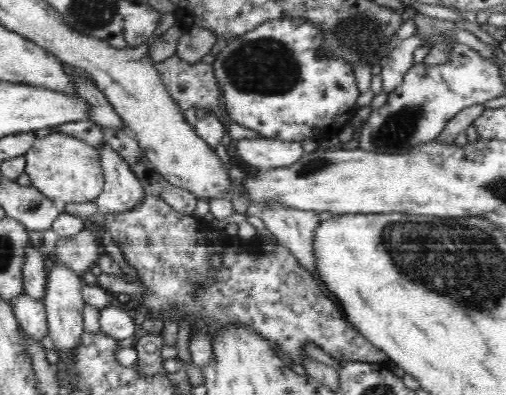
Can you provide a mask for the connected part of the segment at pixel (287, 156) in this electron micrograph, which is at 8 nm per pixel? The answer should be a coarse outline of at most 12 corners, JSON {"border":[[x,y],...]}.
{"border":[[253,138],[234,142],[259,170],[295,165],[301,143]]}

